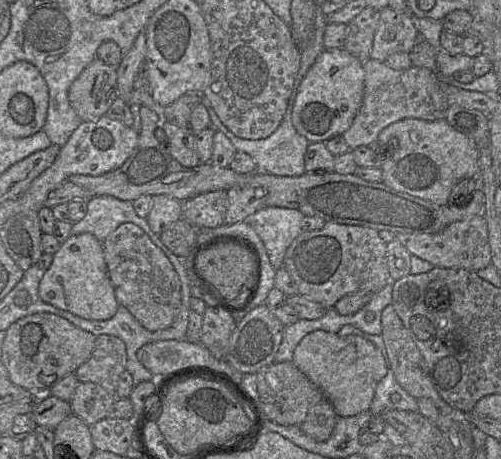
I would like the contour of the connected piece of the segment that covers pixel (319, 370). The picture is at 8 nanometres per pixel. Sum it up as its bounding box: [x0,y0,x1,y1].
[292,330,387,417]

